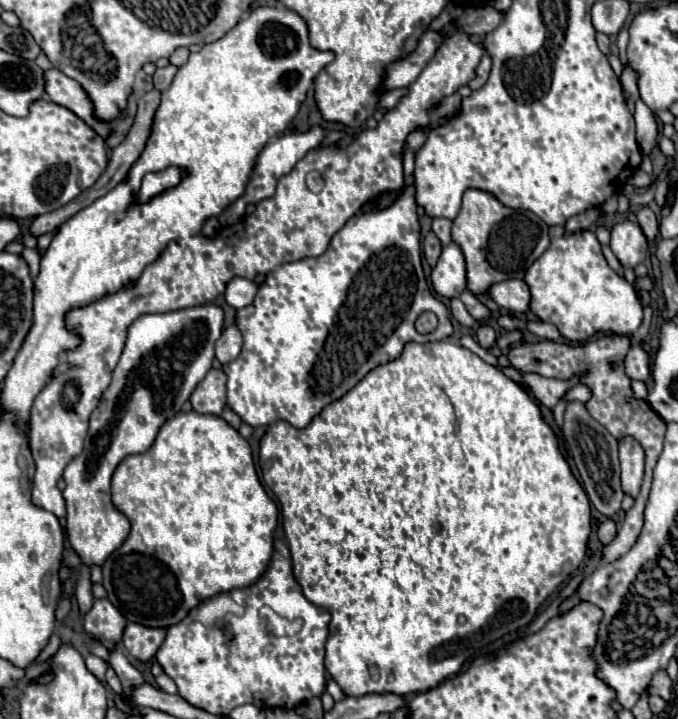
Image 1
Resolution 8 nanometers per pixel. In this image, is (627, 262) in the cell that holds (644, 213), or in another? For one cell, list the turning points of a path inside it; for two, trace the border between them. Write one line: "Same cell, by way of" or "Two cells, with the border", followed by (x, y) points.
Two cells, with the border (633, 218), (642, 229), (651, 247)

